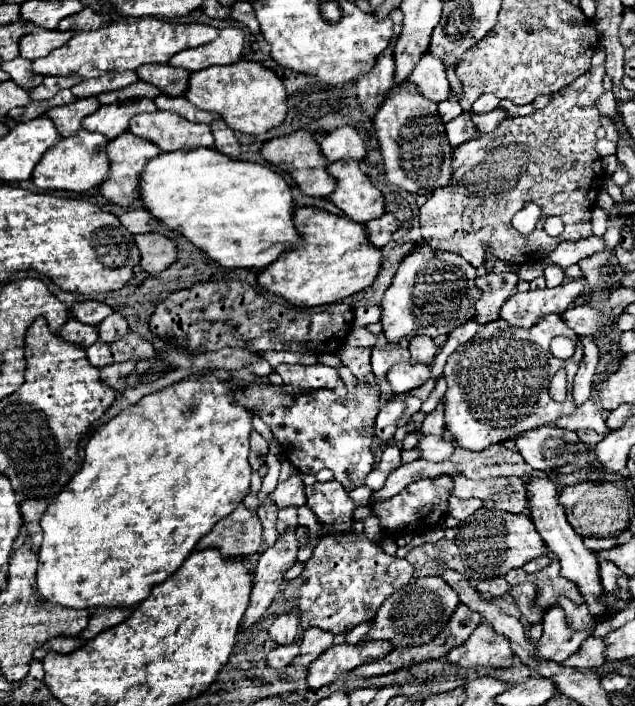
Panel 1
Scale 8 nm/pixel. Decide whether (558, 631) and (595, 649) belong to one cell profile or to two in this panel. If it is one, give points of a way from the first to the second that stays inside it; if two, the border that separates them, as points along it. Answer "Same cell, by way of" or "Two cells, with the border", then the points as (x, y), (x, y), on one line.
Two cells, with the border (562, 663), (565, 660), (568, 660), (575, 652), (577, 652), (577, 650), (581, 647), (581, 644), (587, 638), (589, 638), (589, 636), (593, 635)

